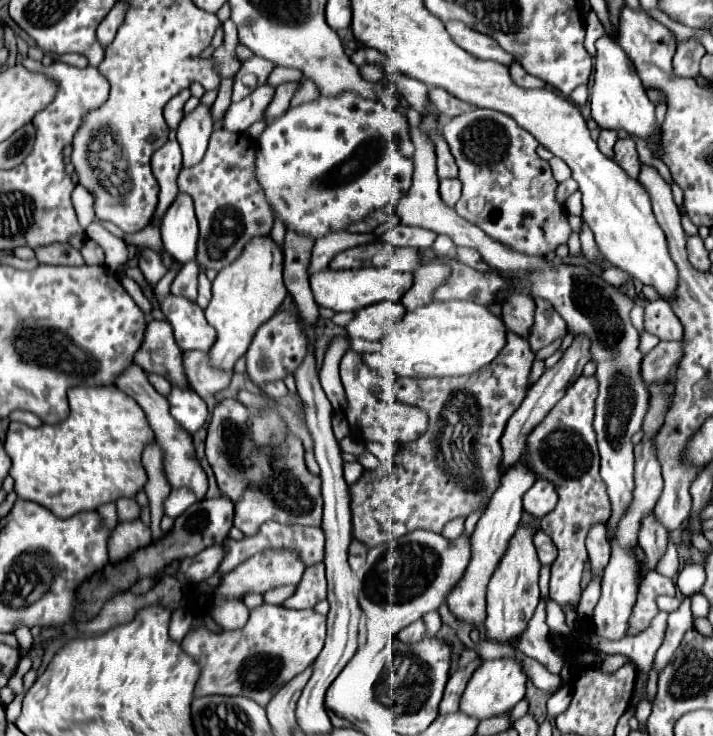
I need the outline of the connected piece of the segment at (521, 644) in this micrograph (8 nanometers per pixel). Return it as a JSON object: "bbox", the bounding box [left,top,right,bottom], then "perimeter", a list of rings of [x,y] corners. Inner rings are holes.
{"bbox":[513,599,565,674],"perimeter":[[[541,599],[531,618],[529,628],[521,634],[521,640],[513,648],[539,660],[551,674],[559,674],[565,664],[565,658],[547,642],[549,626],[545,618],[547,618],[546,603]]]}

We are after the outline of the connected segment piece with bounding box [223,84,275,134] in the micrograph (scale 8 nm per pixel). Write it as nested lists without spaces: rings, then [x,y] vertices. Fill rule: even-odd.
[[[263,84],[257,90],[253,90],[249,96],[245,96],[243,100],[231,102],[231,106],[229,106],[229,110],[227,110],[225,118],[223,118],[223,130],[241,134],[253,122],[263,120],[265,106],[271,102],[273,92],[275,90],[269,84]]]

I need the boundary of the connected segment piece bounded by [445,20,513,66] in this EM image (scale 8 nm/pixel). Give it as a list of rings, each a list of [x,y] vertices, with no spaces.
[[[447,20],[445,28],[449,36],[453,38],[453,42],[461,46],[463,50],[467,50],[469,54],[483,58],[483,60],[495,60],[507,66],[511,64],[513,58],[509,56],[509,52],[503,52],[503,48],[499,48],[499,44],[491,36],[485,36],[467,28],[461,20]]]

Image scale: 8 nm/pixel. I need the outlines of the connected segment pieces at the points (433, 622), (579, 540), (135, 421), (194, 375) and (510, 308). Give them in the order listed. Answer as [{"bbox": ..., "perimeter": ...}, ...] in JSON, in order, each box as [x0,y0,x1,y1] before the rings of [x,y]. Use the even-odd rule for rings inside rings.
[{"bbox":[423,612,441,638],"perimeter":[[[427,612],[427,616],[423,616],[423,622],[425,622],[425,636],[423,638],[433,638],[439,628],[441,628],[441,618],[437,612]]]},{"bbox":[519,376,611,604],"perimeter":[[[595,376],[589,378],[579,378],[571,390],[567,390],[567,394],[555,404],[555,408],[551,408],[551,412],[529,432],[527,436],[527,444],[523,448],[523,456],[519,456],[519,460],[527,460],[527,464],[531,464],[531,468],[535,468],[535,476],[549,480],[557,494],[559,494],[559,502],[555,506],[555,510],[551,510],[545,518],[539,520],[539,526],[543,528],[545,534],[549,534],[555,542],[555,546],[559,548],[559,556],[555,558],[555,562],[551,564],[551,582],[549,582],[549,596],[551,600],[555,600],[557,604],[577,604],[581,598],[581,574],[587,562],[587,546],[585,546],[585,538],[587,538],[587,528],[591,528],[591,524],[605,524],[611,516],[611,500],[607,496],[607,488],[599,476],[599,452],[597,452],[597,444],[595,444],[595,432],[593,432],[593,404],[597,398],[597,380]]]},{"bbox":[5,386,153,518],"perimeter":[[[75,386],[69,390],[69,416],[59,424],[43,424],[31,428],[27,424],[11,422],[5,438],[5,450],[13,460],[9,476],[15,480],[15,492],[21,500],[31,500],[47,506],[55,516],[69,518],[83,510],[95,510],[101,504],[117,498],[133,498],[145,486],[145,470],[141,466],[141,452],[153,440],[153,430],[139,404],[115,386]]]},{"bbox":[183,350,231,398],"perimeter":[[[193,350],[183,352],[183,366],[185,366],[185,378],[193,392],[197,392],[201,398],[215,396],[219,390],[229,386],[231,372],[217,372],[209,368],[207,354]]]},{"bbox":[501,292,535,338],"perimeter":[[[509,292],[501,300],[503,322],[515,334],[527,338],[531,322],[533,322],[533,308],[535,308],[535,302],[533,302],[531,296],[521,294],[521,292]]]}]

